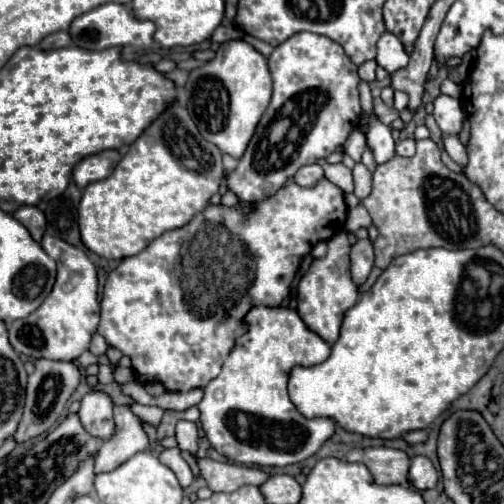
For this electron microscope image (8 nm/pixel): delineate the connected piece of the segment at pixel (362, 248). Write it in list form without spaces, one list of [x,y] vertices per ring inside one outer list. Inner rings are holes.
[[[359,239],[351,247],[351,275],[355,285],[363,285],[373,269],[373,245],[369,239]]]

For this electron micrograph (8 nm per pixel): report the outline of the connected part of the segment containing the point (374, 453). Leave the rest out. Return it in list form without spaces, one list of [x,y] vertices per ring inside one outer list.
[[[365,447],[365,449],[353,449],[345,457],[351,463],[363,463],[367,465],[369,473],[373,475],[377,485],[403,485],[407,487],[407,469],[409,469],[409,457],[391,447]]]

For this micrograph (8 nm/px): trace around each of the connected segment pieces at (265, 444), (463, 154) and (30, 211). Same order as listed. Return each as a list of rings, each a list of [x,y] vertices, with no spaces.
[[[251,307],[243,323],[247,325],[247,331],[237,339],[235,347],[227,355],[223,371],[203,387],[203,399],[197,405],[201,411],[201,427],[207,431],[207,441],[213,445],[213,449],[231,461],[265,467],[285,467],[299,463],[319,451],[319,447],[333,435],[335,423],[331,419],[307,419],[295,409],[287,395],[289,371],[293,365],[307,367],[323,363],[329,357],[331,347],[303,323],[297,309]]]
[[[443,135],[441,141],[443,141],[443,149],[449,153],[449,157],[455,163],[459,163],[461,167],[465,167],[465,163],[467,163],[467,151],[465,151],[465,145],[459,141],[459,137],[457,135],[455,137]]]
[[[23,205],[13,213],[13,217],[17,221],[23,221],[23,225],[27,225],[27,229],[31,229],[31,237],[35,237],[35,241],[41,241],[41,237],[45,233],[45,215],[37,207]]]

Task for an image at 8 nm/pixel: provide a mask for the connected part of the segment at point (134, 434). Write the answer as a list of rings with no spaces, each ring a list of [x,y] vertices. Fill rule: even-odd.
[[[115,405],[115,433],[103,441],[95,457],[95,473],[111,471],[139,451],[151,447],[149,435],[145,433],[143,419],[137,417],[129,405]]]

